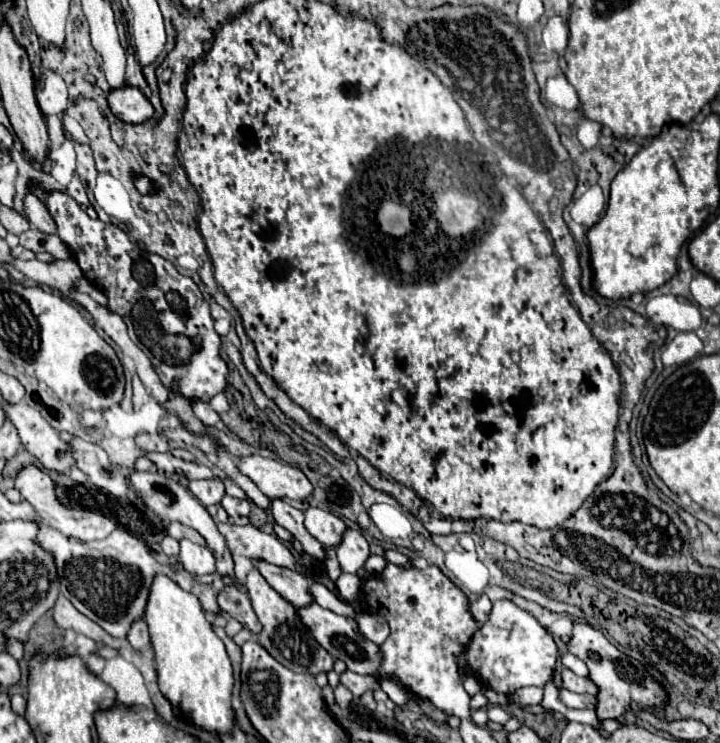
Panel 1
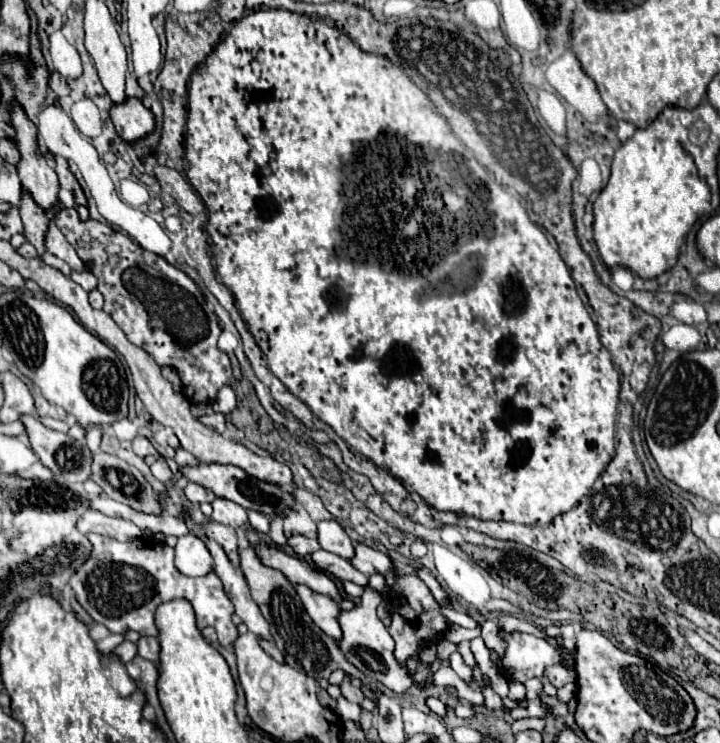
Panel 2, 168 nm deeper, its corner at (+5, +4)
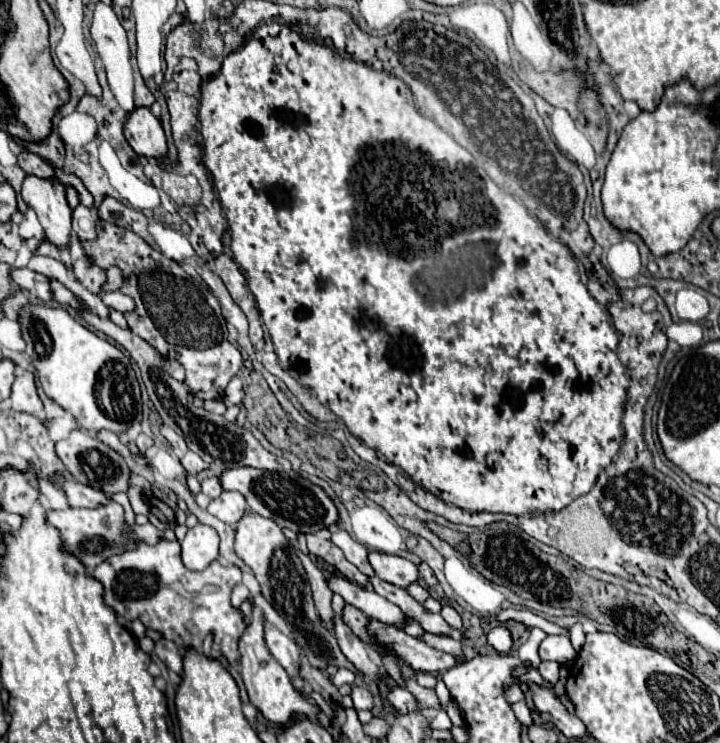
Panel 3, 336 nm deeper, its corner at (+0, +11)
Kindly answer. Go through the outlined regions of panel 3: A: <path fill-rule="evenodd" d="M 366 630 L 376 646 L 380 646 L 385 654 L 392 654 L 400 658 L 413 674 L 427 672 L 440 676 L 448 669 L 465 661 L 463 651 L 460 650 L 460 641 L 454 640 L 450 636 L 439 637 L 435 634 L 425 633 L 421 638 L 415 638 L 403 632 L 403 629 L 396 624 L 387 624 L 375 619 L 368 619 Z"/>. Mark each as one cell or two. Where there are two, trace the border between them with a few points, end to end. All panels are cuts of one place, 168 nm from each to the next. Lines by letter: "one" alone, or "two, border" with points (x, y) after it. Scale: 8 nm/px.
A: two, border (419, 638), (436, 649), (450, 653), (459, 663)

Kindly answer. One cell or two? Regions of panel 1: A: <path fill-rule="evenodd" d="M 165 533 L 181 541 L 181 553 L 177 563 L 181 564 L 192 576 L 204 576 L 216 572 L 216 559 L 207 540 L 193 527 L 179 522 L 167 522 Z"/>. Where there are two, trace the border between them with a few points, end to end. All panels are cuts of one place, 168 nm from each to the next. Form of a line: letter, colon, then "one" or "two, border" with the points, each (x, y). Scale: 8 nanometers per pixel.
A: two, border (180, 540), (186, 537), (193, 542), (206, 546)

